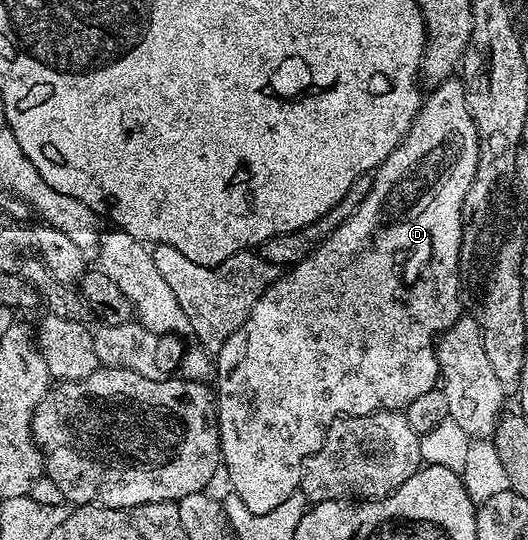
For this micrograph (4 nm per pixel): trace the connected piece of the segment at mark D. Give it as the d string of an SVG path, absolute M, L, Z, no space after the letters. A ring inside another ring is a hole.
M451 79L436 88L429 90L425 94L422 106L418 108L416 119L412 123L412 127L404 135L404 139L392 151L392 155L388 155L388 159L384 159L374 173L374 182L372 183L372 191L368 191L368 199L364 199L364 203L360 203L360 207L356 207L356 211L351 215L339 229L329 237L316 251L312 251L312 255L308 255L308 259L304 259L298 265L289 266L279 276L278 280L272 282L268 287L268 291L264 291L264 295L260 295L260 299L256 299L256 307L252 307L252 311L248 315L248 319L244 319L244 323L240 328L232 334L224 343L224 347L216 354L216 382L218 381L218 393L216 389L216 424L218 427L218 442L222 445L222 465L224 466L224 477L230 480L229 488L240 499L244 499L244 505L256 515L264 515L268 511L273 511L275 507L280 507L280 503L284 503L284 499L288 499L288 495L299 492L300 475L302 474L302 463L306 458L312 456L316 451L320 451L320 447L324 443L326 433L330 429L336 417L359 417L360 415L368 415L369 413L378 413L382 409L392 409L395 411L405 410L405 405L410 405L413 401L421 399L425 393L435 392L436 386L440 381L438 371L438 354L436 352L436 342L448 327L452 327L452 323L457 321L463 312L462 301L458 298L458 281L460 285L460 258L462 257L462 242L464 240L464 222L462 220L462 208L464 207L464 195L468 195L468 187L472 187L472 179L476 175L476 167L478 166L478 128L474 122L473 115L470 114L470 108L466 102L466 87L461 80Z

